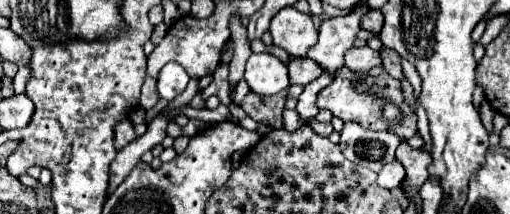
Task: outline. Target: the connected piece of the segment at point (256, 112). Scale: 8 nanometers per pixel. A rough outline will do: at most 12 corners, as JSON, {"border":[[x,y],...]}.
{"border":[[286,90],[250,92],[240,106],[256,122],[282,128]]}

